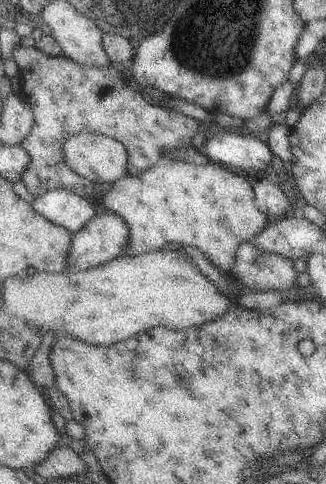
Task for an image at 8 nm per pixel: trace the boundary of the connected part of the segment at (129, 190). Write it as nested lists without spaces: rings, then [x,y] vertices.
[[[165,155],[155,167],[145,173],[136,176],[129,174],[119,183],[109,186],[103,203],[108,210],[125,217],[131,225],[134,236],[131,237],[127,256],[145,255],[163,250],[169,243],[176,243],[201,249],[205,258],[217,269],[231,272],[238,264],[242,245],[253,242],[255,236],[271,223],[269,215],[259,211],[255,205],[255,179],[253,175],[239,173],[217,162],[197,166],[186,161],[173,161]]]

